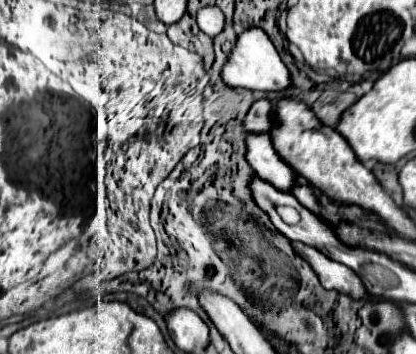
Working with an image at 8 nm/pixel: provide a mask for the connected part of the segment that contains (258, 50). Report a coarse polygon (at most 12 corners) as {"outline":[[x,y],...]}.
{"outline":[[246,29],[222,69],[230,87],[292,87],[268,35]]}

